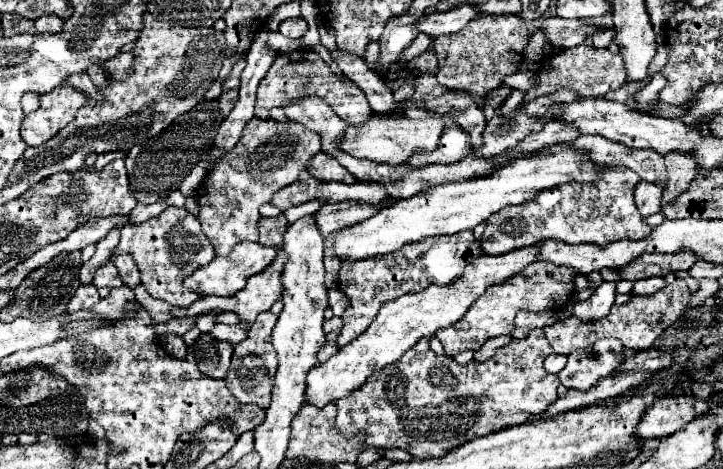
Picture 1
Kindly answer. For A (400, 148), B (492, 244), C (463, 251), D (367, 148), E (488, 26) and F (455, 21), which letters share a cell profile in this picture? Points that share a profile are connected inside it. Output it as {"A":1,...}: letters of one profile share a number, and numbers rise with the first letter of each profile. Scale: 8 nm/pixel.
{"A":1,"B":2,"C":3,"D":1,"E":4,"F":5}

